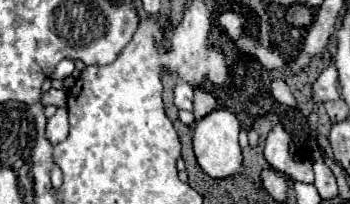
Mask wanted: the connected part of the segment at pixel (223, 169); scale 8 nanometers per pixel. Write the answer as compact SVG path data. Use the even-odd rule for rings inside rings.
M218 108L196 122L196 126L194 126L194 154L196 154L200 168L208 176L226 178L226 176L234 176L236 172L240 172L242 154L240 154L240 146L238 146L238 134L240 134L238 118L226 108Z

